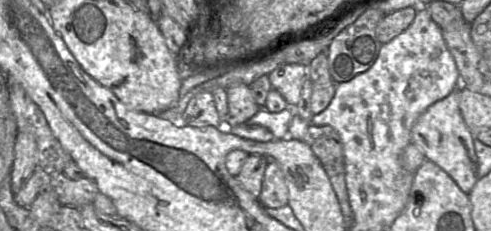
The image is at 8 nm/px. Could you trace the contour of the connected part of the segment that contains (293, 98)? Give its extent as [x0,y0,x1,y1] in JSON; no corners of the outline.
[268,64,309,107]

